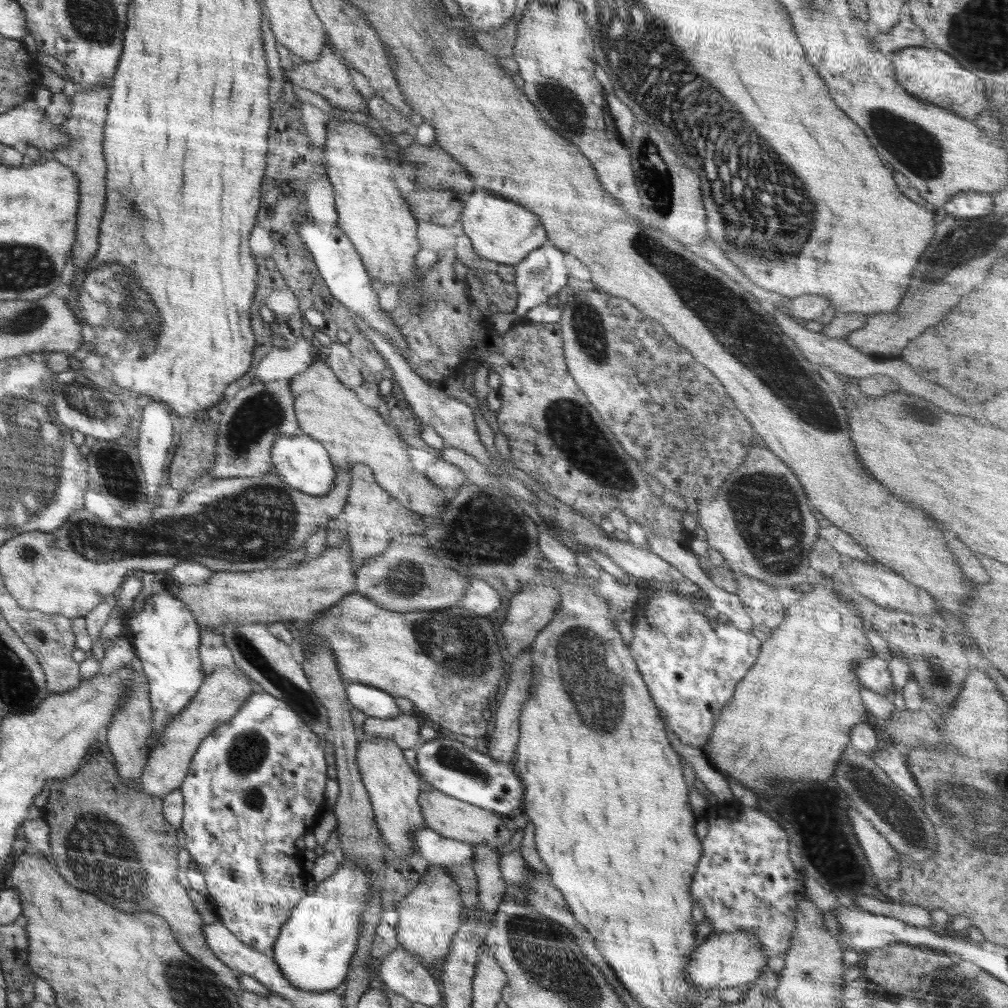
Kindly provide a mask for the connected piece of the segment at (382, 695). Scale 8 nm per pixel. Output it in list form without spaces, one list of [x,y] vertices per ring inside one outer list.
[[[352,683],[346,687],[346,697],[351,708],[360,710],[367,717],[386,719],[403,714],[396,705],[396,698],[370,685]]]

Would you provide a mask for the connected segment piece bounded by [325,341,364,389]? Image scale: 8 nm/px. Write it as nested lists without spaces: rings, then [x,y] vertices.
[[[345,341],[333,343],[327,353],[325,362],[342,384],[351,389],[363,384],[364,378],[358,358],[346,347]]]

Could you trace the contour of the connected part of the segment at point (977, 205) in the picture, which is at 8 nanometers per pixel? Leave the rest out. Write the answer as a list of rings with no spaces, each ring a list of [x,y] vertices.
[[[960,192],[944,203],[944,210],[954,217],[976,217],[992,214],[992,195],[983,192]]]

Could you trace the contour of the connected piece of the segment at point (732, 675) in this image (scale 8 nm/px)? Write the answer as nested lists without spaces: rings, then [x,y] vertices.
[[[647,581],[651,585],[651,590],[656,593],[655,598],[650,598],[648,596],[643,596],[636,608],[638,615],[633,622],[633,637],[632,644],[630,644],[630,654],[634,656],[636,666],[640,671],[643,681],[646,683],[647,689],[650,691],[650,696],[654,701],[654,704],[659,708],[659,713],[661,714],[662,720],[667,723],[669,728],[674,731],[674,734],[678,736],[678,740],[685,745],[690,745],[692,747],[702,748],[707,744],[710,734],[714,728],[714,718],[720,716],[723,708],[728,704],[728,701],[732,698],[734,691],[736,690],[736,684],[740,682],[746,673],[750,670],[750,667],[754,665],[757,659],[757,654],[761,648],[761,642],[758,638],[752,634],[752,632],[743,631],[734,624],[727,622],[724,618],[720,617],[718,619],[709,620],[702,613],[701,607],[694,606],[686,598],[683,598],[680,594],[674,593],[671,589],[668,589],[661,582]]]

